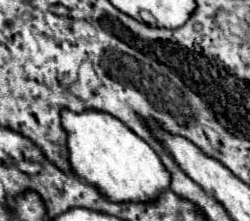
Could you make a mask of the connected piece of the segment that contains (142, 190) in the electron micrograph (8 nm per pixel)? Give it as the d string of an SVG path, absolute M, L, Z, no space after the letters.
M62 109L62 129L68 137L68 161L74 175L96 187L108 201L152 203L170 187L172 177L158 153L110 113L98 109L74 113L70 109Z

